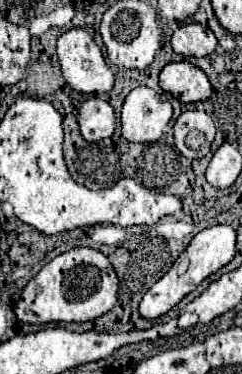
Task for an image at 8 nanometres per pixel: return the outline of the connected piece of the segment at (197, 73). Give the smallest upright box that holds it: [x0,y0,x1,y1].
[160,61,212,103]

